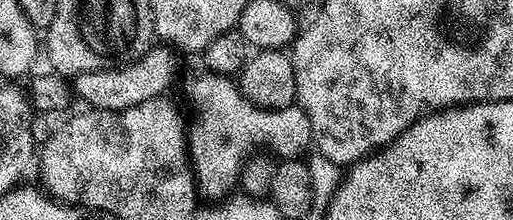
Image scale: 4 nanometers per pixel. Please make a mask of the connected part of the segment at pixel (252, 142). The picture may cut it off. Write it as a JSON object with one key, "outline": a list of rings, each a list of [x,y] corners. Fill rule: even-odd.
{"outline":[[[201,71],[198,77],[187,78],[185,81],[185,97],[189,100],[190,107],[193,108],[193,114],[190,115],[189,121],[187,117],[187,161],[191,166],[197,196],[204,200],[206,197],[209,200],[206,202],[221,203],[230,196],[229,176],[232,173],[234,176],[235,173],[235,165],[233,169],[233,141],[237,144],[238,151],[245,153],[244,155],[252,154],[254,151],[264,151],[277,159],[304,158],[313,145],[311,119],[307,119],[307,115],[300,107],[287,109],[264,109],[259,107],[247,100],[246,97],[235,96],[234,82],[230,78],[220,77],[217,73]]]}

